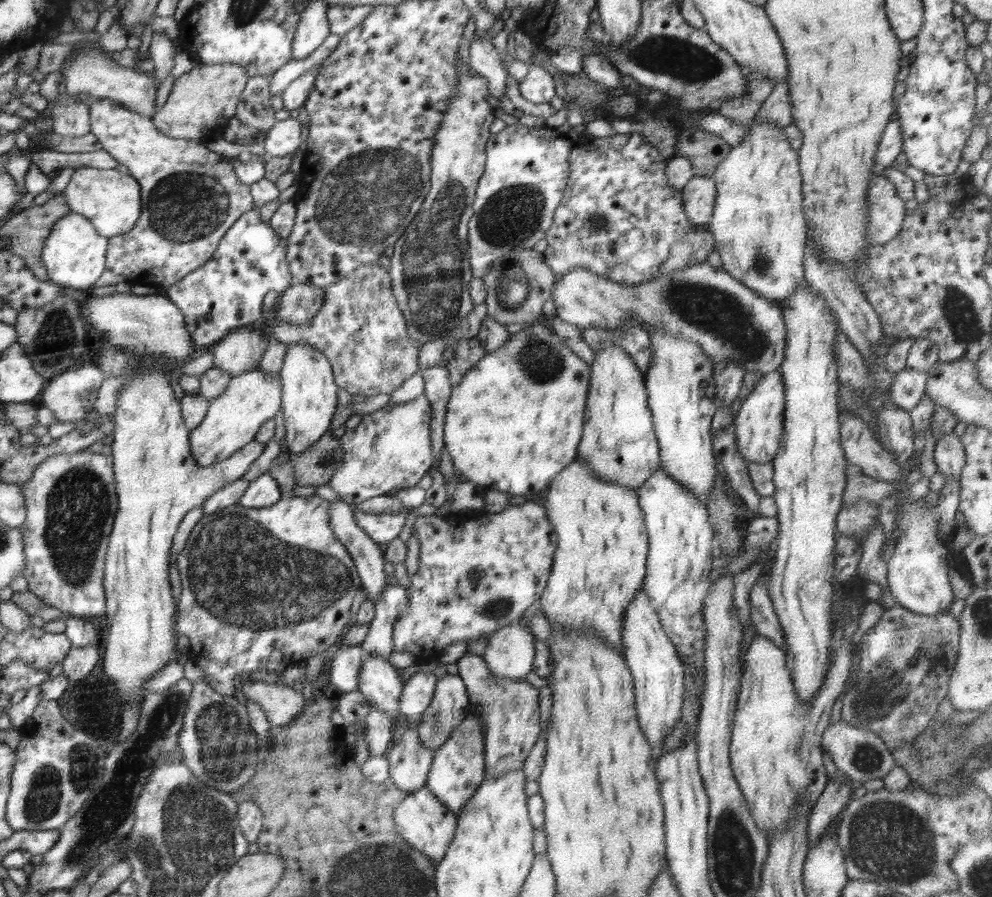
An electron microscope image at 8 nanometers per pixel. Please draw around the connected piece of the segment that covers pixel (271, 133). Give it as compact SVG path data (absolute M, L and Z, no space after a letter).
M288 117L276 121L276 124L266 133L263 146L266 150L265 160L286 156L298 150L302 142L302 128L298 119Z

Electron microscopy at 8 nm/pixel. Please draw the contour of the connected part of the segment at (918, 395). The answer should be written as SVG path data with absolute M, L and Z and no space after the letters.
M908 368L898 371L890 388L892 403L906 412L912 411L925 396L927 383L927 371Z

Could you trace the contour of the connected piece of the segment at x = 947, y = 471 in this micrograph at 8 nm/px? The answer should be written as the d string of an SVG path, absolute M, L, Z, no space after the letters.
M942 433L934 448L934 462L937 470L944 473L946 481L951 478L960 480L965 466L965 451L960 437L954 433Z

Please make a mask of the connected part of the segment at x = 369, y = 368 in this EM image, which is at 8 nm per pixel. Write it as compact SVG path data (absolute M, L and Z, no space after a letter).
M385 260L362 264L352 274L324 288L324 303L310 321L299 325L273 323L268 332L272 340L304 341L320 350L332 366L338 389L346 390L352 396L390 395L419 372L418 352L423 345L410 337L391 282Z

